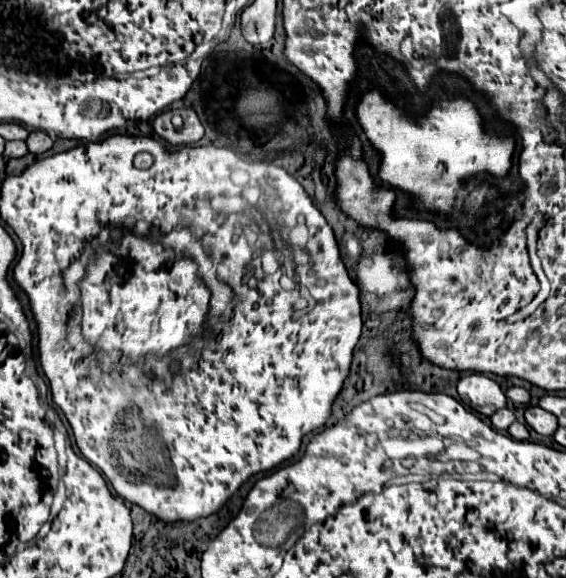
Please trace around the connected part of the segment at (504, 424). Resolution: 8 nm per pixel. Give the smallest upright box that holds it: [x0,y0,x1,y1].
[489,407,515,431]

